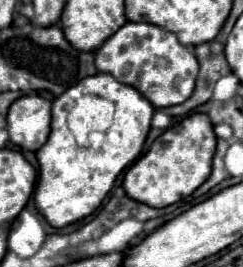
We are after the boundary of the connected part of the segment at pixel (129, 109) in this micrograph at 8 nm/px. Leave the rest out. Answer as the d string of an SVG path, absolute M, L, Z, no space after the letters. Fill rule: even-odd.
M111 75L85 77L83 81L79 81L53 101L53 121L49 139L35 153L39 163L35 207L47 219L49 225L65 227L99 209L105 195L111 191L117 175L141 155L143 143L151 129L153 113L155 113L153 105L137 89L115 81ZM67 115L69 115L69 125L67 125ZM111 117L113 123L107 131L91 133L93 119L95 125L97 121L103 121L103 125L107 125L105 121L111 121ZM73 133L77 135L77 139L83 139L83 133L89 133L87 135L89 145L87 147L79 145Z

